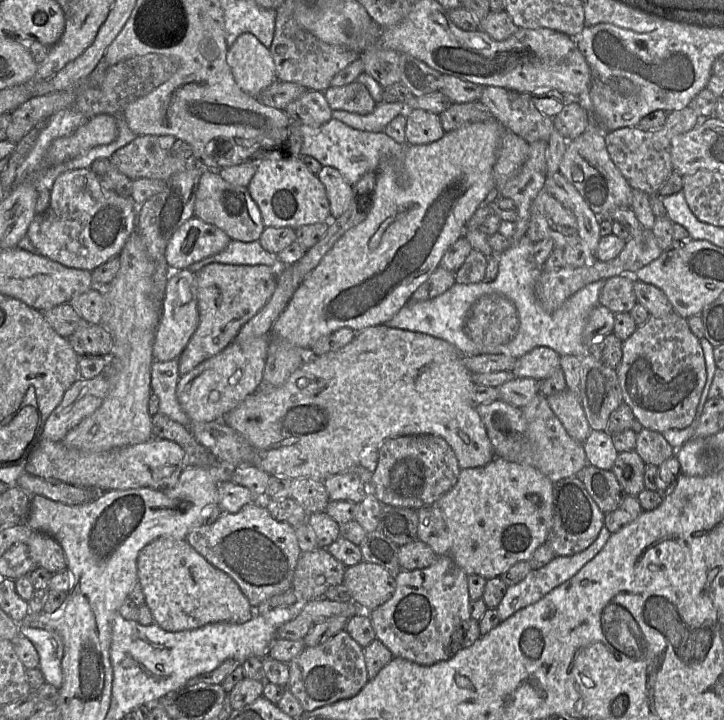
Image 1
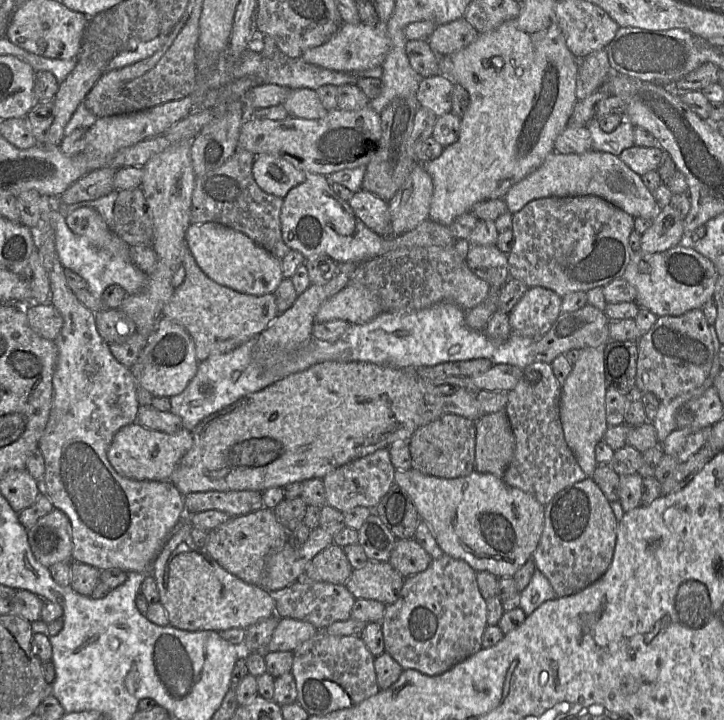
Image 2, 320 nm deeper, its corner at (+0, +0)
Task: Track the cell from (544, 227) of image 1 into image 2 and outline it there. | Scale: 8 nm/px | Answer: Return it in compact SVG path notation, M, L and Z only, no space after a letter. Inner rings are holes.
M593 196L547 197L532 200L512 215L513 247L507 255L511 278L531 287L543 287L560 297L572 292L587 292L621 278L632 257L629 236L634 218L606 200Z

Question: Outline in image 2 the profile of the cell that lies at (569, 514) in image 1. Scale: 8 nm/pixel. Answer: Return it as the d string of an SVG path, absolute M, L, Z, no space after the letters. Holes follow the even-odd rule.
M591 477L566 487L545 505L544 528L532 560L536 568L549 580L556 597L575 594L601 578L613 558L618 523L610 502Z

